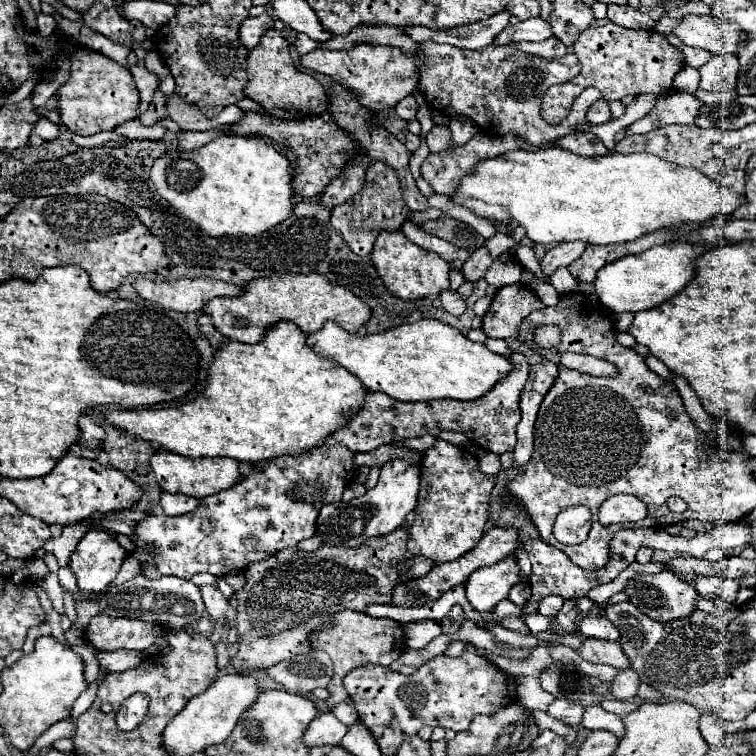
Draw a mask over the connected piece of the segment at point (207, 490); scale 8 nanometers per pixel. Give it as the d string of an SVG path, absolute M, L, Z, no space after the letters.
M159 450L151 458L151 466L153 466L153 472L157 476L161 490L171 492L171 494L193 496L197 500L217 494L221 490L229 490L237 482L243 480L243 476L239 472L239 462L235 462L231 458L185 458L181 454L169 452L169 450Z

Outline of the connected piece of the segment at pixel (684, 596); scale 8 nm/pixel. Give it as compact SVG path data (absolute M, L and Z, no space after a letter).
M659 572L659 574L637 574L627 582L625 588L629 602L633 602L643 614L657 622L671 622L677 618L685 618L695 612L695 602L697 602L697 592L691 584L683 582L679 576L673 572Z

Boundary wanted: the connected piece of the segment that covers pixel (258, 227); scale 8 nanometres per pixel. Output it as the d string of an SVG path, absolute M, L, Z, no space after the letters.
M221 136L197 150L169 150L155 160L151 180L173 208L213 238L255 236L293 214L289 160L261 138Z

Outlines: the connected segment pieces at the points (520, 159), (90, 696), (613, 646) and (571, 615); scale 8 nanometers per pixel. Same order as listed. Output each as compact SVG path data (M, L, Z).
M547 148L539 152L513 150L503 156L483 160L477 164L471 176L461 180L459 190L451 196L455 204L469 208L485 220L513 220L527 230L533 244L547 246L551 242L573 242L583 240L589 244L617 244L631 242L645 234L673 228L685 222L705 222L709 218L731 216L745 196L731 192L713 180L709 180L701 170L689 166L669 164L653 154L605 154L595 158L581 158L561 148Z
M101 668L101 672L99 672L101 676L87 688L87 692L83 692L77 700L75 700L75 704L73 704L73 710L71 710L71 716L73 720L77 718L77 716L81 716L91 704L93 704L93 700L95 700L95 692L97 692L97 686L99 686L99 682L101 682L101 678L103 678L103 674L107 674L107 670L105 668Z
M583 638L579 654L589 662L609 664L617 670L631 668L631 664L629 664L627 656L623 654L619 642L603 642L603 640L593 640L593 638Z
M565 600L561 612L557 614L557 622L563 626L563 630L573 632L575 630L575 618L577 618L577 614L579 614L579 610L573 606L573 602Z

